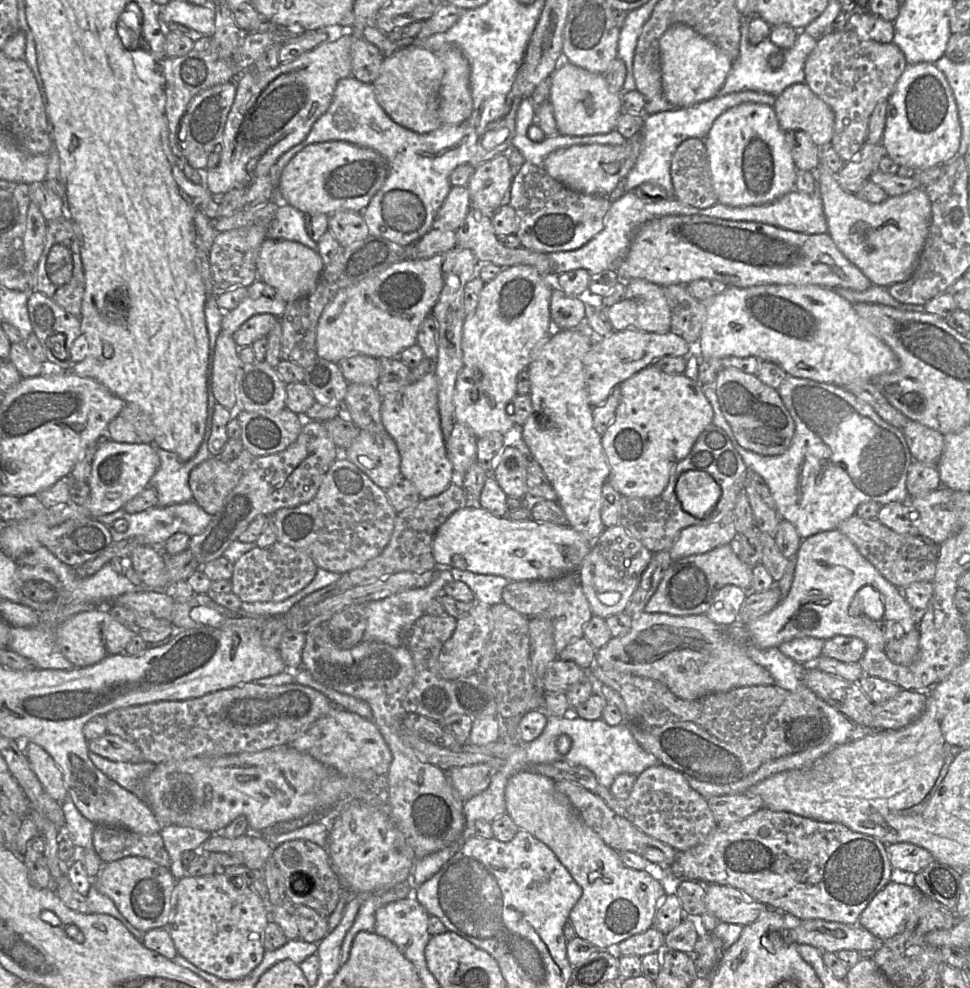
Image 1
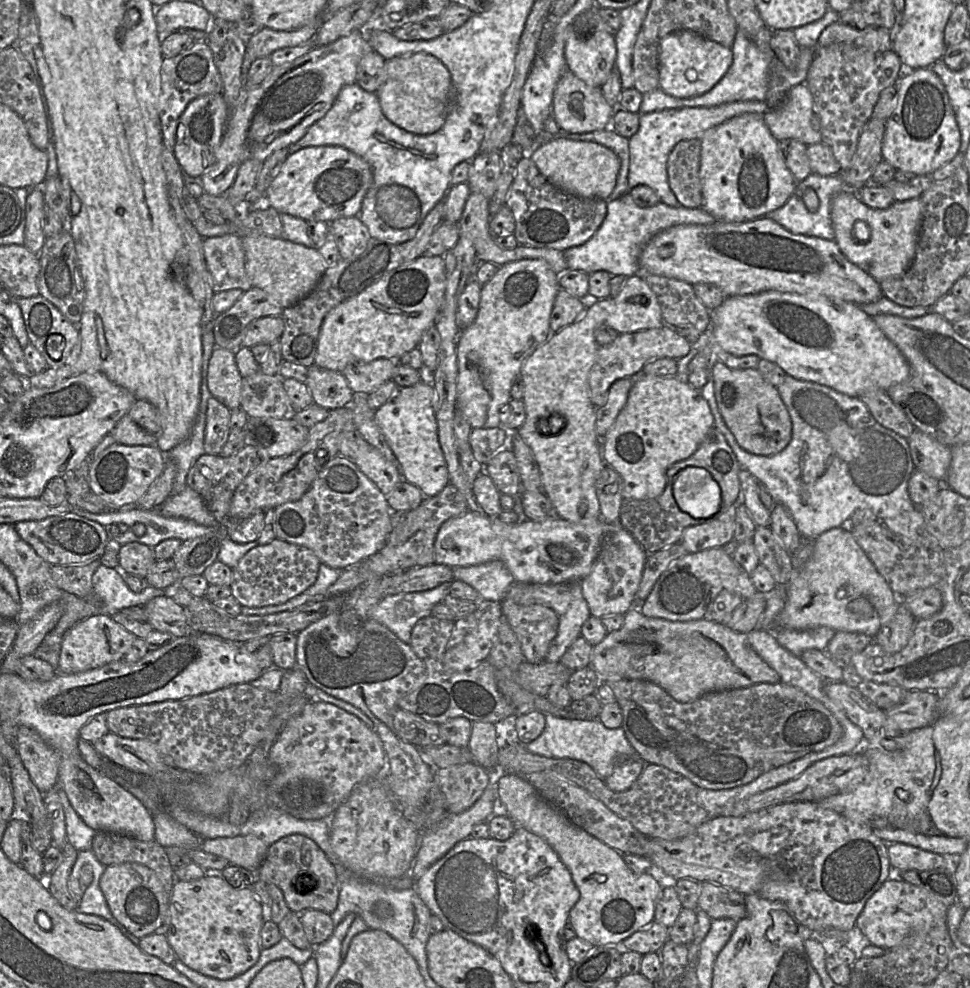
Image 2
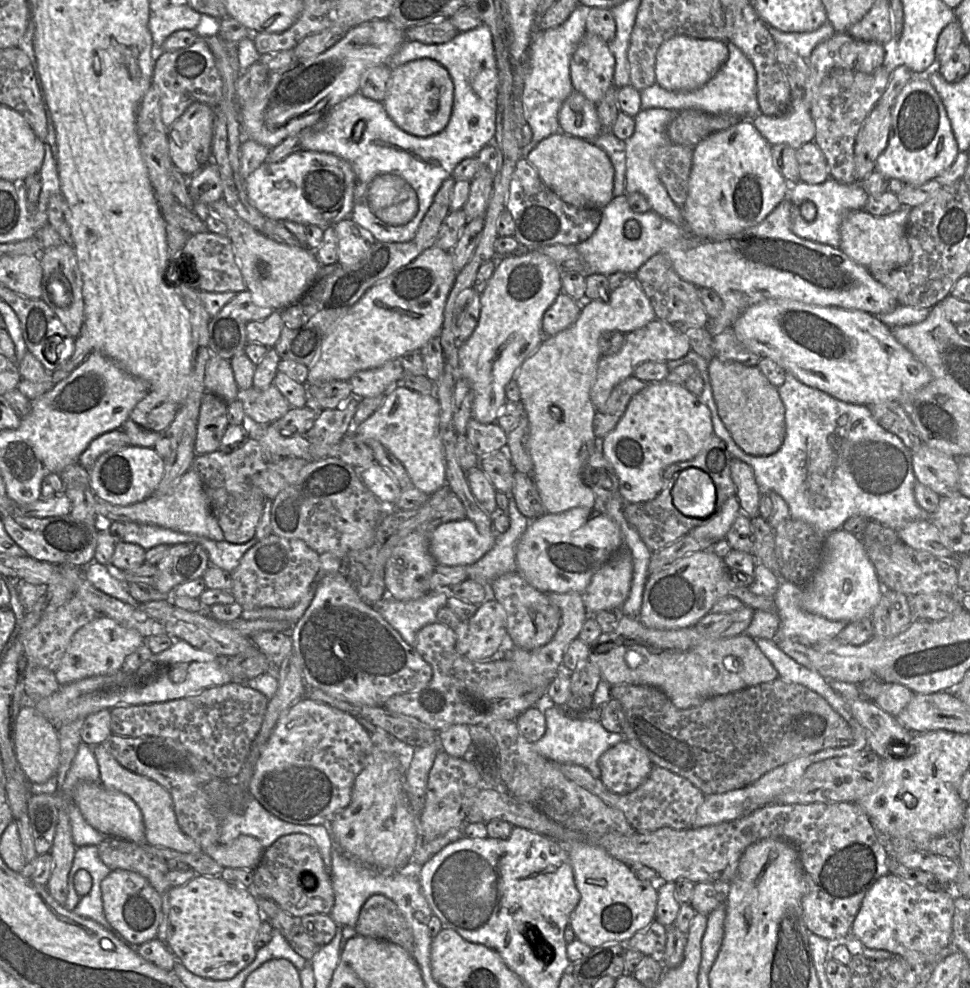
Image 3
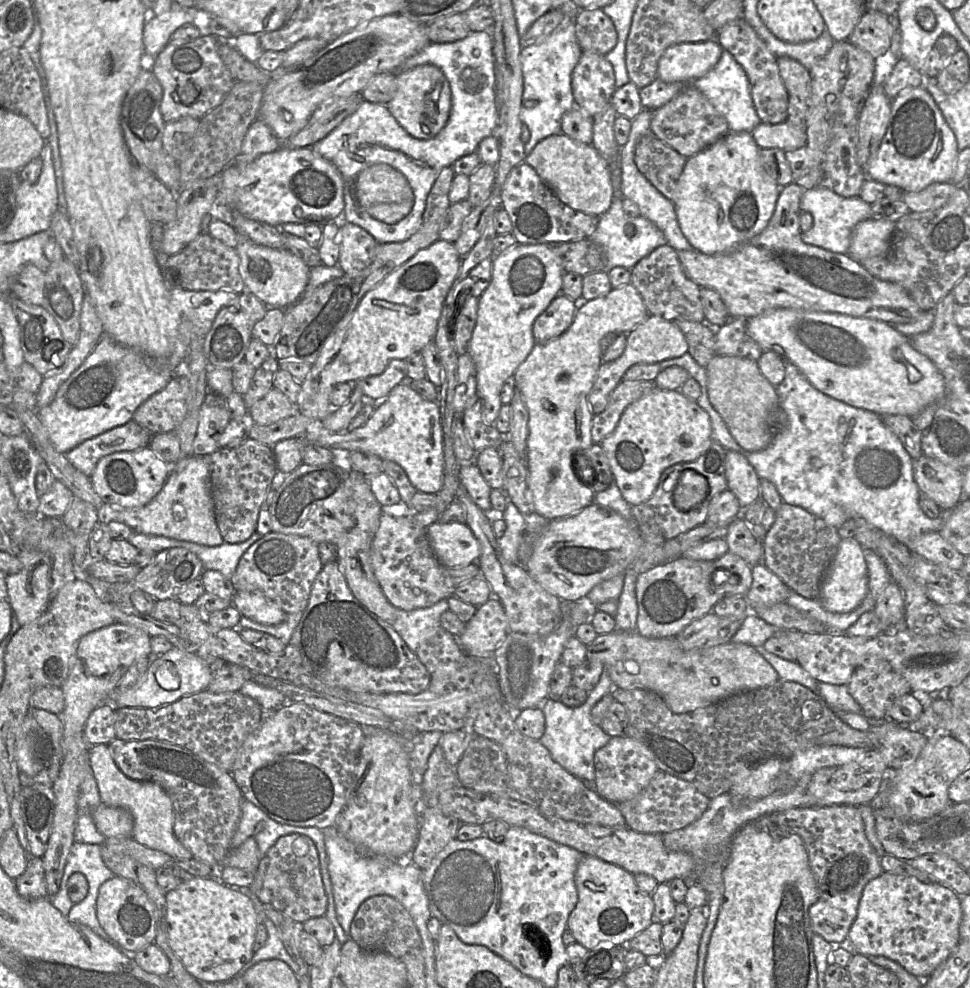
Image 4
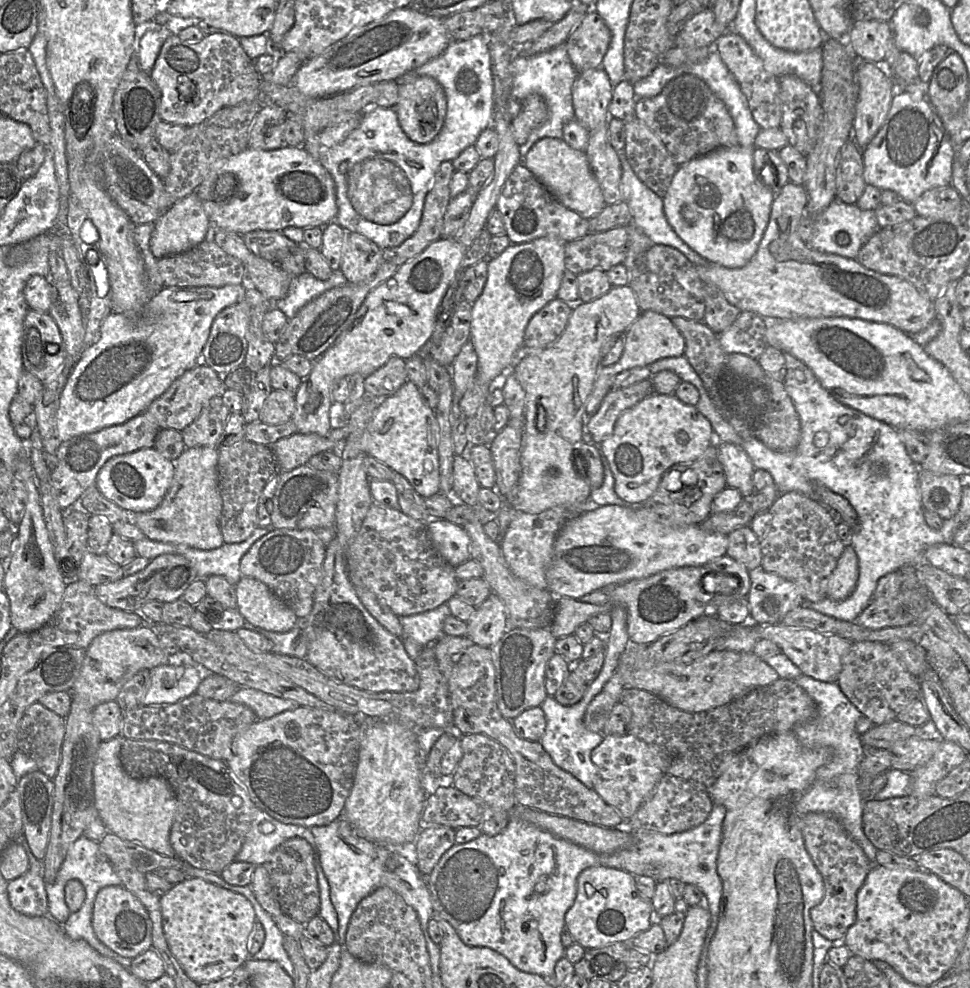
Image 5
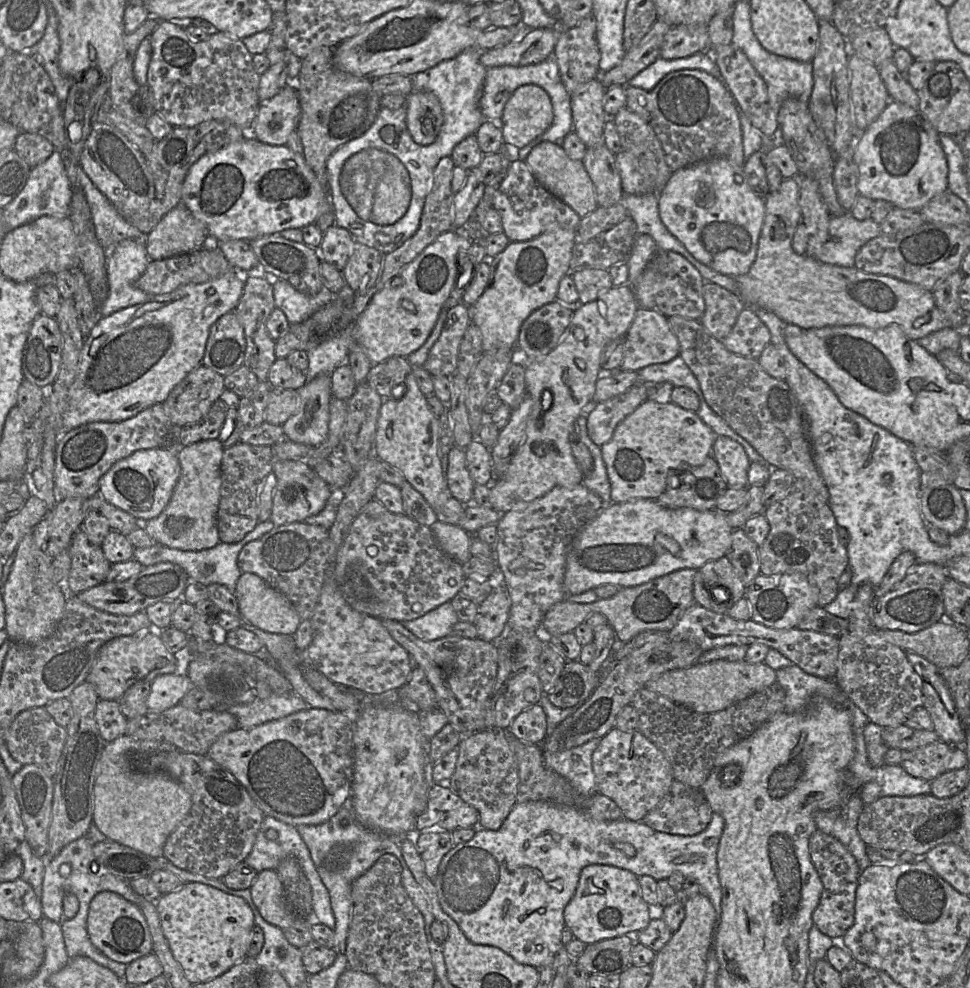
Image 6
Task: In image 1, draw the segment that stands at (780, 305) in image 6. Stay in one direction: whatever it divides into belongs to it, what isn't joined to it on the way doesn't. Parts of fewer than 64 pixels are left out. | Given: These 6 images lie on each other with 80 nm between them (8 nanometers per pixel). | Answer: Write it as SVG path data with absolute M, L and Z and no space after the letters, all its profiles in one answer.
M667 215L641 225L617 272L624 281L645 279L660 286L688 285L694 280L710 279L738 288L770 284L818 285L861 292L872 285L860 269L842 254L829 233L805 234L765 223L730 221L701 215Z

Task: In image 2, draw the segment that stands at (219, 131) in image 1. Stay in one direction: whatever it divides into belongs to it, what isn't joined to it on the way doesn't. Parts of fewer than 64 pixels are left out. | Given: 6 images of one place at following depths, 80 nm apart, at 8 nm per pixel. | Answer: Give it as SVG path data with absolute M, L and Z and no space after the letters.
M221 93L203 95L189 102L179 118L173 150L184 173L191 177L201 176L220 145L228 116L228 106Z

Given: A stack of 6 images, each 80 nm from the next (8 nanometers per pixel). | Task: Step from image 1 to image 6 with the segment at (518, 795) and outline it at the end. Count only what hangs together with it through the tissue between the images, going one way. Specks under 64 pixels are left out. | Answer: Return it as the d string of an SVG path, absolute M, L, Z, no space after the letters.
M593 864L581 870L575 893L563 911L563 918L565 928L572 933L574 939L584 944L593 944L623 935L634 936L645 929L652 918L660 917L659 911L660 909L649 908L642 899L638 876L615 866Z

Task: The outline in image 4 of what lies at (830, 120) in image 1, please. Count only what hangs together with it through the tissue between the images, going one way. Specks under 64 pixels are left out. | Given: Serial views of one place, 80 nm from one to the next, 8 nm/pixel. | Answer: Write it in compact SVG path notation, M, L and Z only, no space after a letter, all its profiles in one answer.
M784 121L778 124L760 122L752 131L753 138L761 149L779 148L795 150L807 143L806 129Z

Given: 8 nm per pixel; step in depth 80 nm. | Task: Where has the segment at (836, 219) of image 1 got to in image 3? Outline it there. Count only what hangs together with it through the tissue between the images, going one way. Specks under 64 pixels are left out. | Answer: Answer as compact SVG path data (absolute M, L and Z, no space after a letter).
M902 205L899 210L885 216L873 216L865 209L849 211L840 227L840 250L869 272L892 271L906 265L911 258L907 239L911 208L913 207Z

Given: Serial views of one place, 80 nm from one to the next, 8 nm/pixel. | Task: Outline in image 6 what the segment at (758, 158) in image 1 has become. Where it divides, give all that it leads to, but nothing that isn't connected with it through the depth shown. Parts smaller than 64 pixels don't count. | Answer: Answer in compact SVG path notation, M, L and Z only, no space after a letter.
M717 157L681 168L672 174L659 194L659 215L669 232L696 260L716 272L736 278L746 274L756 259L765 217L764 198L751 189L742 166Z

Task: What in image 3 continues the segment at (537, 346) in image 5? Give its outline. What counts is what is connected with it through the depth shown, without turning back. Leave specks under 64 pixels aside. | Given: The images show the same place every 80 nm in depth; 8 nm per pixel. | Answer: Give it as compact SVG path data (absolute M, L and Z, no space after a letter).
M561 292L543 316L543 332L551 337L570 327L579 317L582 308L579 301Z

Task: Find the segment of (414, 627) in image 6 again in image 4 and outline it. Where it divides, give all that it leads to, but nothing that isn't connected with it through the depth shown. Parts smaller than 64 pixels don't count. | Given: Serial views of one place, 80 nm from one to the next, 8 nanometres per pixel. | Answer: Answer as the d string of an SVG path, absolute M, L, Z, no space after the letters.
M442 599L434 605L411 611L396 608L392 627L414 653L419 646L433 636L441 626L440 616L449 610L448 600Z

